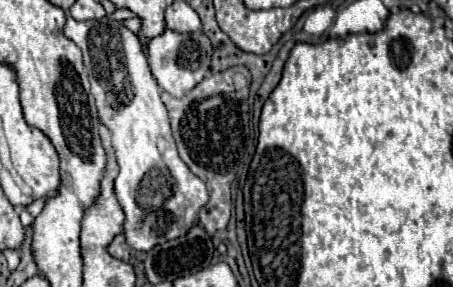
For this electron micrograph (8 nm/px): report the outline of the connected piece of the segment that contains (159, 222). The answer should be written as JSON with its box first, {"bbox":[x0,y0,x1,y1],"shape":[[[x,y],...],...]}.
{"bbox":[64,17,208,251],"shape":[[[68,17],[64,33],[84,53],[100,123],[112,135],[112,147],[120,167],[114,179],[114,193],[126,215],[122,233],[128,247],[150,251],[154,245],[164,243],[164,239],[184,235],[198,223],[198,211],[208,203],[208,191],[204,181],[178,157],[170,121],[160,101],[160,89],[152,81],[138,35],[112,17],[104,17],[102,21],[76,21]]]}

